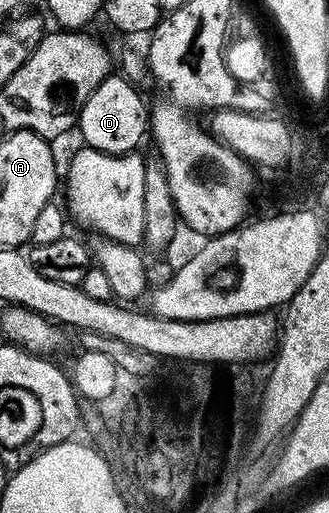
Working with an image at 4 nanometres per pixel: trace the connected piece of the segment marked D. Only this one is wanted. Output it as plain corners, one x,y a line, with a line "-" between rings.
113,73
106,77
106,81
102,81
102,85
98,85
98,89
94,89
94,93
90,93
90,101
86,101
86,105
82,105
80,117
78,120
78,131
80,127
80,135
83,146
93,147
99,151
105,151
111,155
127,155
135,152
136,147
150,131
150,107
144,104
144,99
140,96
140,87
120,73

